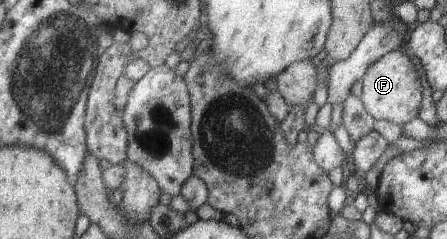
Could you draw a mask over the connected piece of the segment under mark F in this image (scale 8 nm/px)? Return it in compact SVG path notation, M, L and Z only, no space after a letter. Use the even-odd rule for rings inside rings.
M404 46L389 51L369 65L361 81L362 88L359 98L370 117L375 120L386 119L392 124L401 126L417 116L421 106L422 86Z

